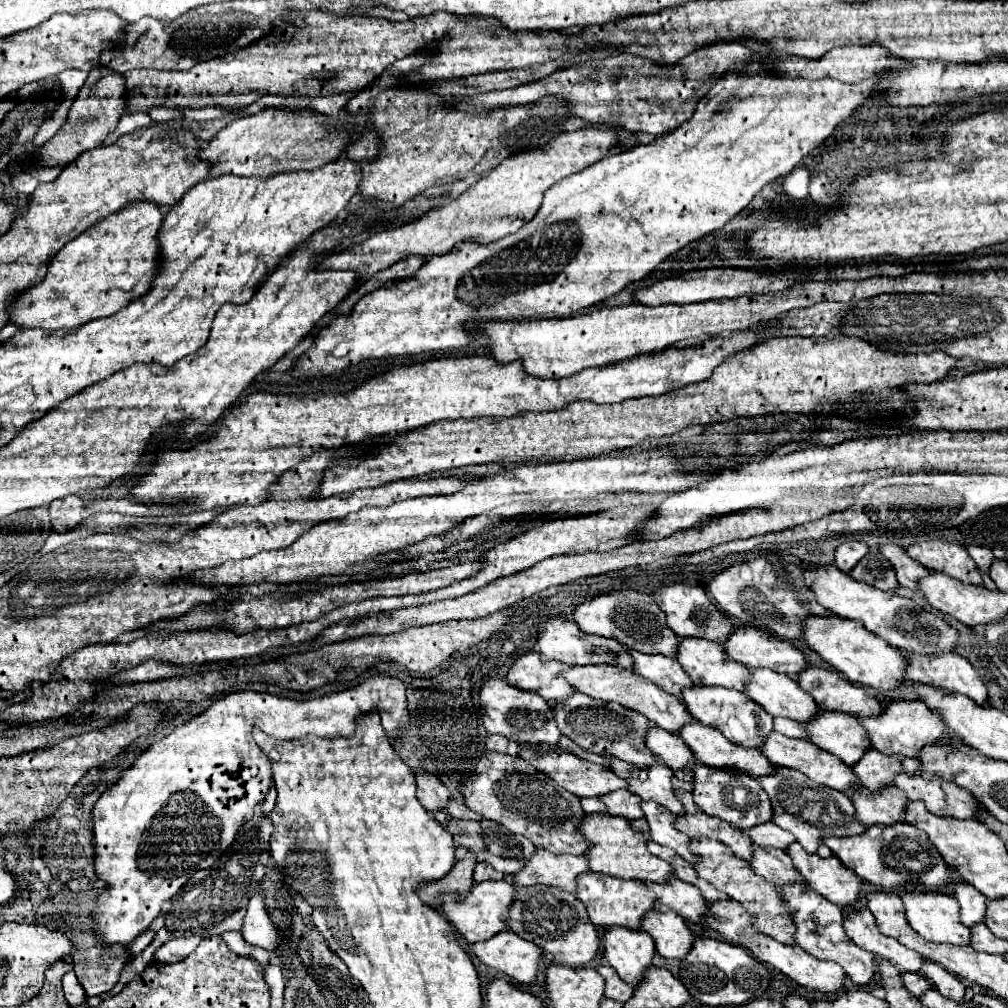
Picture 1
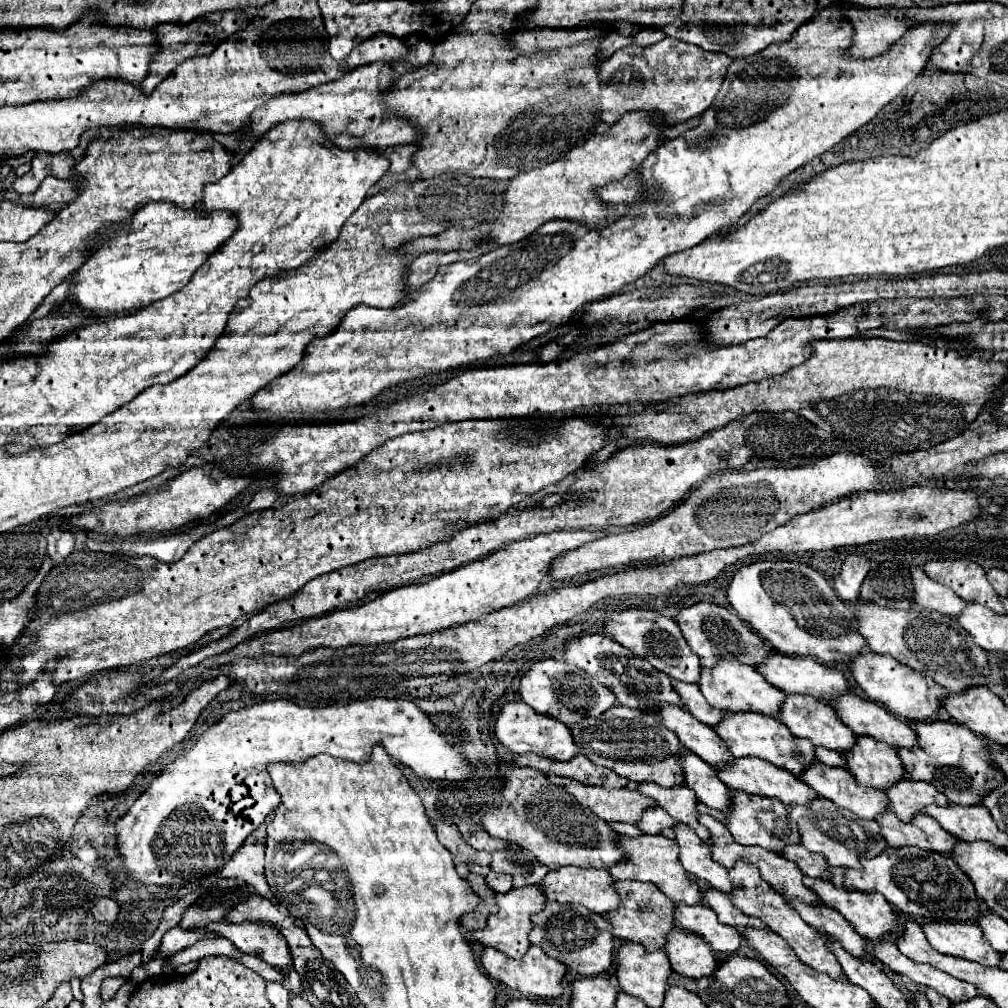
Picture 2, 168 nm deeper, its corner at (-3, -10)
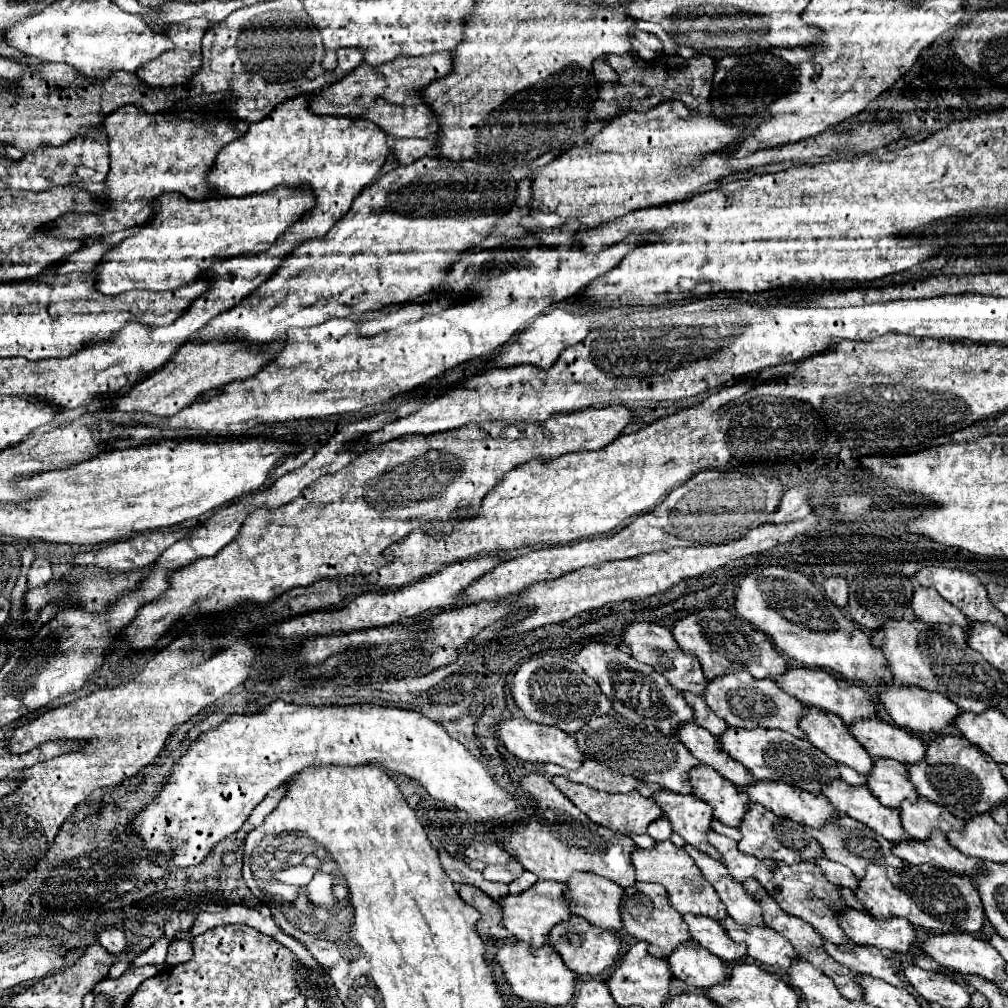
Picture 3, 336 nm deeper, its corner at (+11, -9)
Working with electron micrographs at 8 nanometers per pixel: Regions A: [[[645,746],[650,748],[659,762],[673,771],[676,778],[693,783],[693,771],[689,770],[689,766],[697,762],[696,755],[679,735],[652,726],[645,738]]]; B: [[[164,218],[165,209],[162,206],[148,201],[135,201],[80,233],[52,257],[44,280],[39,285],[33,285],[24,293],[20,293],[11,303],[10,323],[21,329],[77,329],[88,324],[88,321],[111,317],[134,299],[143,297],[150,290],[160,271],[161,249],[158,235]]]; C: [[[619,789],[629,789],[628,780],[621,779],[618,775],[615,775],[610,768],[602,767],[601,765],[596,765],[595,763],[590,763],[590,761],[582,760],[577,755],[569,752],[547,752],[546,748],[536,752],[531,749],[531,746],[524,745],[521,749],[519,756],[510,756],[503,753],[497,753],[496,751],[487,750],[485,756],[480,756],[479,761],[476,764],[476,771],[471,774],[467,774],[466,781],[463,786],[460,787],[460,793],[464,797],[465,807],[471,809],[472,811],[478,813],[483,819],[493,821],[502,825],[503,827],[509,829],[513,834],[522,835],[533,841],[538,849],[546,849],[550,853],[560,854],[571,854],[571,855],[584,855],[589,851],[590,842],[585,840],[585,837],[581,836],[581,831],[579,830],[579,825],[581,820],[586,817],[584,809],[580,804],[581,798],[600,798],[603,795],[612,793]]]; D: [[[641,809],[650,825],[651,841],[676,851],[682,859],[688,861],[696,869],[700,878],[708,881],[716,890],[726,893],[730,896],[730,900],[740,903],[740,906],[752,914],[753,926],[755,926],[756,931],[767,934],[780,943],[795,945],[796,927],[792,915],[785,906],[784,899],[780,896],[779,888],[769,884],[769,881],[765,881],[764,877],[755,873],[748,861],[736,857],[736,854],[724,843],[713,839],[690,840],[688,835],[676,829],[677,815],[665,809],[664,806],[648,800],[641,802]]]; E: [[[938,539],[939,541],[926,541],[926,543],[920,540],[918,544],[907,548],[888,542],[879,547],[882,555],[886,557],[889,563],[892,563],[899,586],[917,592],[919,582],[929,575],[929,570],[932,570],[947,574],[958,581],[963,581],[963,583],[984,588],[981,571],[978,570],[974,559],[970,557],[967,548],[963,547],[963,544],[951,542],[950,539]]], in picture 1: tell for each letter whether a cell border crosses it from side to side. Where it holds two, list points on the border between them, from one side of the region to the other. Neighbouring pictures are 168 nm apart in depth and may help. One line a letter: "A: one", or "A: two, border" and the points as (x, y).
A: one
B: one
C: two, border (518, 756), (549, 776), (580, 798)
D: two, border (691, 840), (690, 849), (699, 859), (693, 866)
E: two, border (905, 548), (904, 550), (909, 556), (929, 569)

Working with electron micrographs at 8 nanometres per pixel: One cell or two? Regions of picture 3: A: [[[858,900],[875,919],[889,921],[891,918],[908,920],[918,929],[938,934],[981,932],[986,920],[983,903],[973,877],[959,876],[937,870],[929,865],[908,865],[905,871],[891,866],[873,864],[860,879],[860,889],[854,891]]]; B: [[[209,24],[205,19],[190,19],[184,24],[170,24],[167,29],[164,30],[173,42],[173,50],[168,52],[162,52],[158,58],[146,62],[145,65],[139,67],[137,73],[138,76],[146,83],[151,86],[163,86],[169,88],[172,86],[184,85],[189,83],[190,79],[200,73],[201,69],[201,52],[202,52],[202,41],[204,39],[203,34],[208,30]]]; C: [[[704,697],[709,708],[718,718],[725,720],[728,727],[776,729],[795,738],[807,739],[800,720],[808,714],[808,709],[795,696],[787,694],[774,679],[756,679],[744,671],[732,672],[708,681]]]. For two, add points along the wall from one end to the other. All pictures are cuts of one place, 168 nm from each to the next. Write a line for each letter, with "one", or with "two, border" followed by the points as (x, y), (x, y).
A: one
B: one
C: one

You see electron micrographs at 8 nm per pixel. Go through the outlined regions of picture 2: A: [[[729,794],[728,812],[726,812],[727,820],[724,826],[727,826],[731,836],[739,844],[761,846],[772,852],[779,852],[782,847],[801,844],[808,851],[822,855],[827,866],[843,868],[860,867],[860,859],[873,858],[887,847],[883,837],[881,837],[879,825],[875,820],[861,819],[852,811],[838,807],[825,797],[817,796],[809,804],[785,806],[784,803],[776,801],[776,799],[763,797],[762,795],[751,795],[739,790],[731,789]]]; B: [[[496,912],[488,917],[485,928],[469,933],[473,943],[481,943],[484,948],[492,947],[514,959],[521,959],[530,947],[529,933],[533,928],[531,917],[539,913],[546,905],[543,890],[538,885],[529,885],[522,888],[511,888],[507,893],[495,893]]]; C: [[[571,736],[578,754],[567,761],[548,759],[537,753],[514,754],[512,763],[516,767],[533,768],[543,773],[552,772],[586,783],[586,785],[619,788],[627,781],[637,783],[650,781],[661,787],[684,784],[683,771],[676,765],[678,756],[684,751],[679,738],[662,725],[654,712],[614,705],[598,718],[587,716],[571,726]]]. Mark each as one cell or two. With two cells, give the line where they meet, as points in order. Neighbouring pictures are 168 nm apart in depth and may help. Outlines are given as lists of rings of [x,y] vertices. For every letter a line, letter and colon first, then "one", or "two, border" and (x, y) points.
A: two, border (787, 806), (787, 813), (795, 824), (800, 843)
B: one
C: two, border (578, 754), (582, 753), (593, 763), (611, 768), (628, 779)

